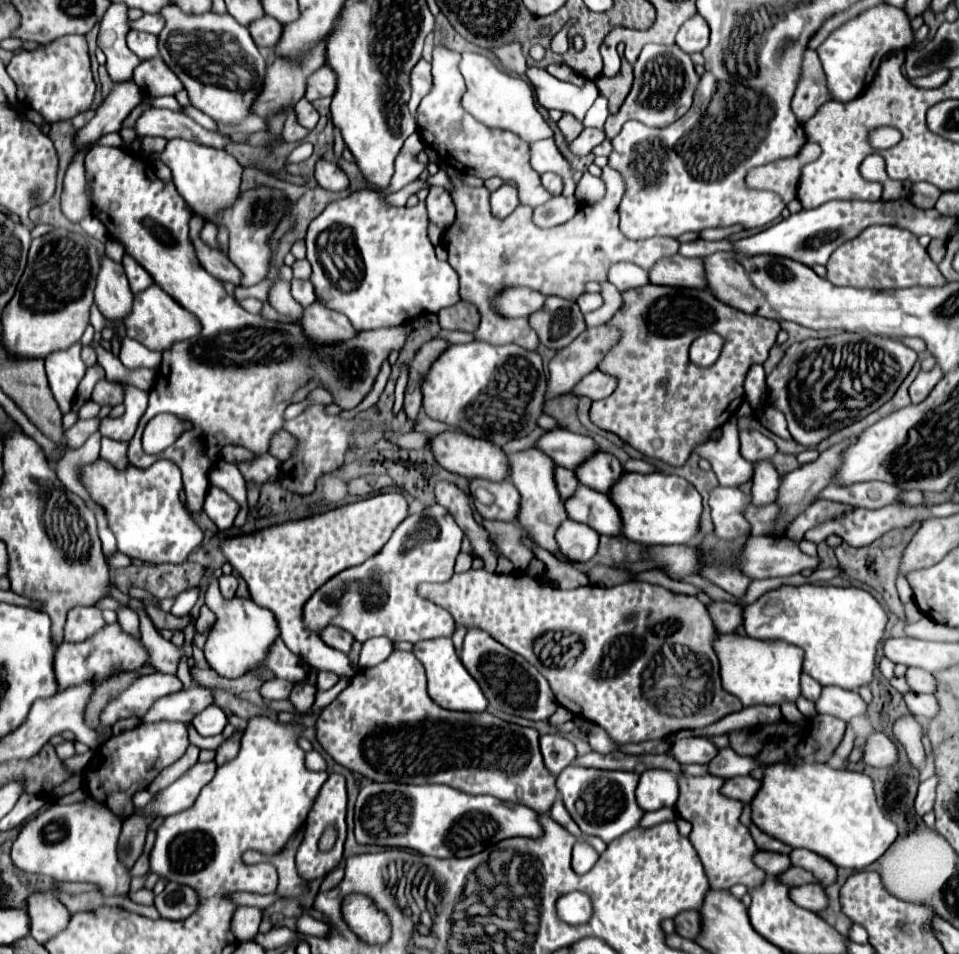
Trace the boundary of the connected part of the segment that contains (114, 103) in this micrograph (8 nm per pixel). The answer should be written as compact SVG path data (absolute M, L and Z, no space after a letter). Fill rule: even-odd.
M115 82L109 96L103 100L103 104L97 108L95 118L79 128L77 132L77 146L83 148L85 144L95 142L99 136L109 132L119 132L121 122L127 118L127 114L143 100L143 92L139 86L131 82Z

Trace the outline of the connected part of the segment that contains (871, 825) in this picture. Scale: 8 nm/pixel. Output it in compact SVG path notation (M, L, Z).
M819 762L765 768L761 790L751 802L753 822L791 848L807 848L839 868L863 870L881 858L897 838L897 824L877 804L867 774L835 770Z

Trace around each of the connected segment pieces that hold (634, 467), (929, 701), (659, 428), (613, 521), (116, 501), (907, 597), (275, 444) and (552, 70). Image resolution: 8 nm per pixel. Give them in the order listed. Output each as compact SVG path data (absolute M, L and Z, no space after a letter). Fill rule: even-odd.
M627 460L625 462L625 472L639 472L639 474L649 474L649 472L655 472L655 468L645 462L645 460Z
M905 694L905 702L907 708L915 714L915 716L925 716L925 718L935 718L935 714L939 712L939 702L935 702L935 696L931 694Z
M645 284L641 288L633 288L633 290L625 290L623 292L623 308L615 312L615 316L607 322L609 328L617 328L619 330L619 340L615 342L615 346L611 346L611 350L603 356L601 364L599 364L599 370L605 372L605 374L611 374L617 378L617 388L611 396L603 398L603 400L595 400L591 404L591 422L595 426L599 426L601 430L607 430L607 432L613 432L617 434L623 442L627 442L629 446L637 448L641 454L645 454L647 458L655 458L655 460L661 460L669 466L683 466L693 450L695 444L701 444L701 442L707 442L709 438L709 432L715 430L715 428L721 428L735 412L737 408L741 406L743 402L743 380L745 380L745 374L749 370L751 364L763 364L767 360L767 354L769 354L769 348L775 344L777 340L777 332L781 330L779 322L775 320L769 320L769 318L759 318L759 316L751 316L751 314L743 314L731 306L725 306L723 302L719 302L717 298L713 298L711 292L707 290L701 290L701 288L675 288L675 286L657 286L657 284ZM705 332L717 332L719 336L723 336L725 344L723 344L723 350L721 350L721 356L717 358L717 362L713 366L707 366L707 368L701 368L697 364L691 362L689 358L689 346L695 338L699 338L701 334Z
M579 486L577 494L565 500L565 508L571 520L583 522L605 536L621 534L621 514L607 494L599 494L587 486Z
M99 458L83 468L81 478L93 502L99 502L107 510L109 528L123 554L149 564L181 564L201 542L201 528L179 500L181 470L175 462L157 460L149 470L129 466L125 472L117 472L107 460Z
M898 573L897 575L896 587L897 587L900 599L903 603L908 603L913 601L913 591L908 581L902 574Z
M281 430L281 432L277 432L277 436L273 438L273 442L271 442L271 454L275 456L275 458L279 458L281 462L285 462L285 458L289 458L291 454L293 454L293 448L295 448L295 438L289 434L289 432L285 432L285 430Z
M551 64L551 66L547 66L547 70L549 70L549 74L553 74L555 78L559 78L559 80L567 80L567 82L573 82L573 84L583 84L583 78L579 76L579 74L575 74L569 66L563 66L563 64Z

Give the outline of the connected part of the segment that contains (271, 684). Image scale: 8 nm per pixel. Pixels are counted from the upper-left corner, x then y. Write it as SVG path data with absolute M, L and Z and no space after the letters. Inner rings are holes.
M275 678L275 680L263 682L263 686L259 688L259 694L263 696L263 700L281 700L281 698L289 698L291 688L293 688L293 682Z

